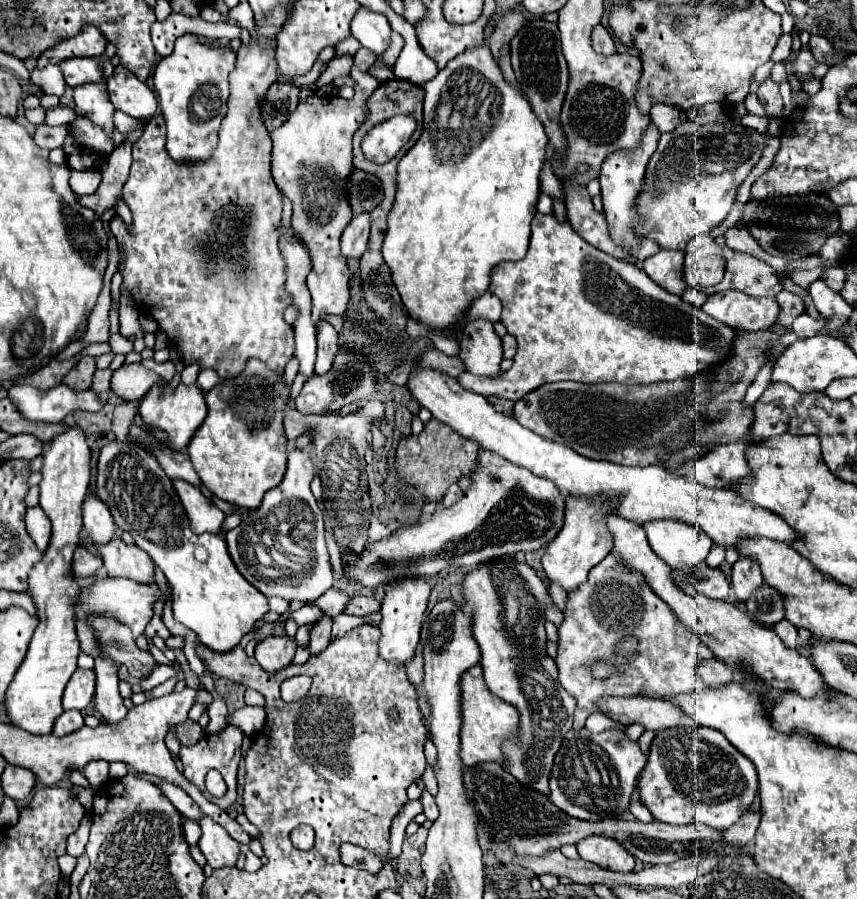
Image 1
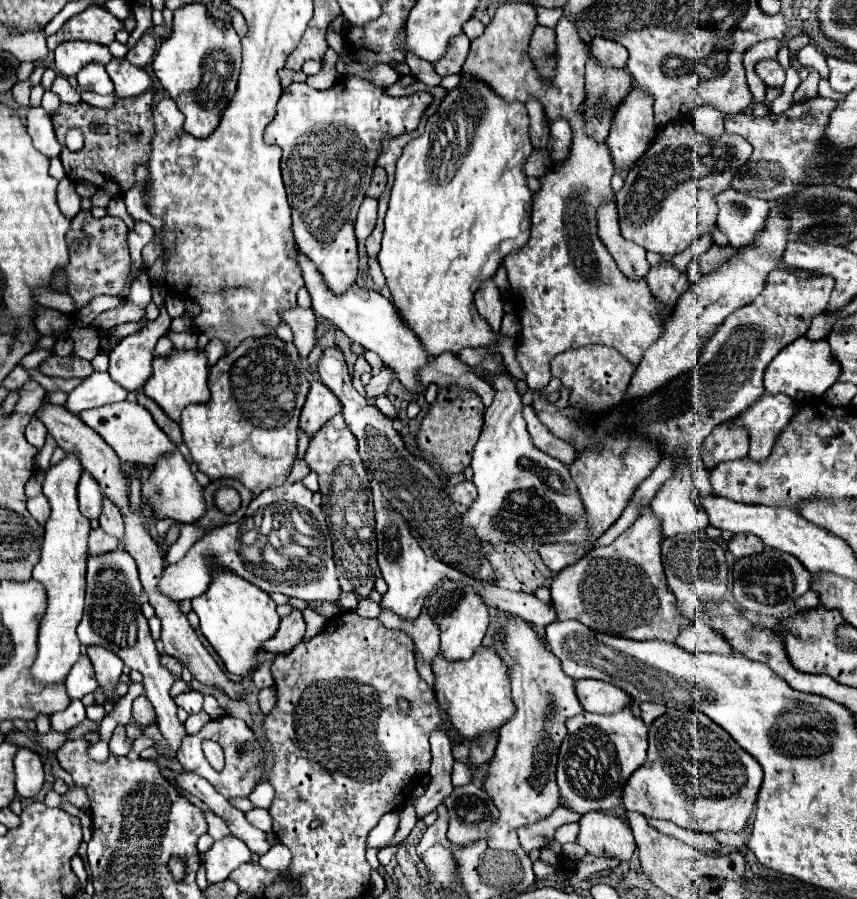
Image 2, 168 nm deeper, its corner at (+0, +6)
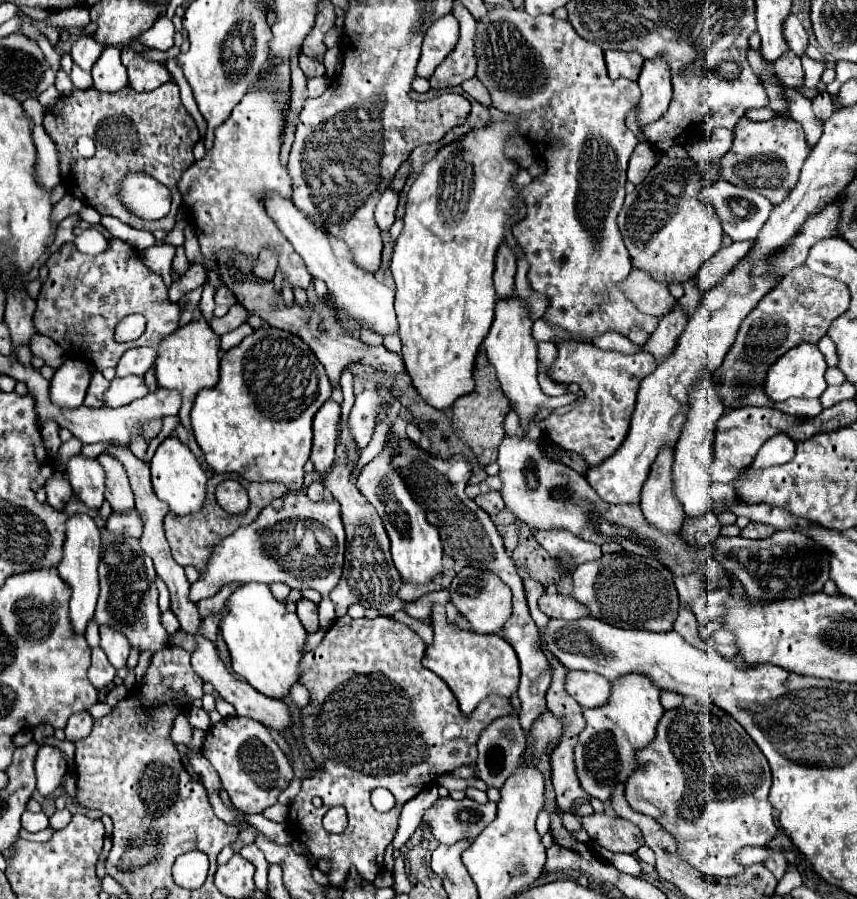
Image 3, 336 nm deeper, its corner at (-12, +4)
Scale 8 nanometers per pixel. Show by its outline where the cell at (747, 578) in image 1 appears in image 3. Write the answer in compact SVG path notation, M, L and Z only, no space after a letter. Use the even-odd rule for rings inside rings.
M749 522L743 530L741 530L741 538L751 538L751 540L761 540L761 538L769 538L773 536L775 528L769 524L759 524L759 522Z

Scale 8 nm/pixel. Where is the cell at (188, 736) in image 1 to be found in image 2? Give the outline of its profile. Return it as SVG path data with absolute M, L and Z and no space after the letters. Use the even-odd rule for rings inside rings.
M197 712L197 714L193 714L193 716L189 716L187 718L187 722L185 722L185 728L187 728L187 732L189 734L197 734L207 722L209 722L211 718L205 714L205 712Z

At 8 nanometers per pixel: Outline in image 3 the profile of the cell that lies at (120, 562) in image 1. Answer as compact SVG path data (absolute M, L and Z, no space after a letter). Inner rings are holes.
M99 454L97 460L107 472L105 498L111 504L111 510L117 514L129 514L135 508L135 502L133 502L133 492L129 488L129 480L121 462L115 462L115 458L109 458L107 454Z

